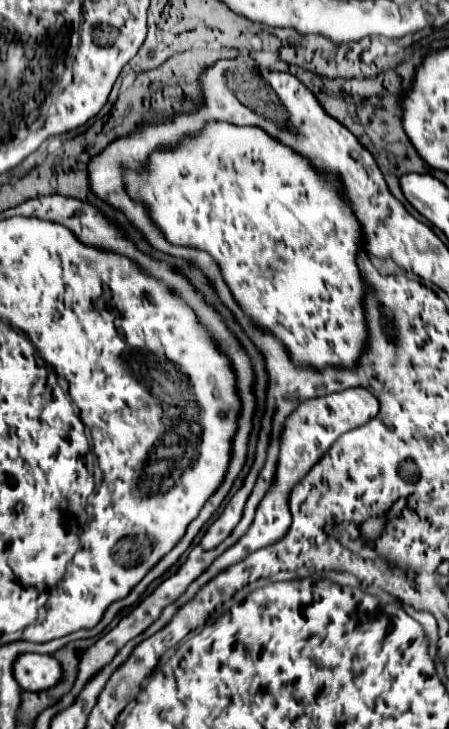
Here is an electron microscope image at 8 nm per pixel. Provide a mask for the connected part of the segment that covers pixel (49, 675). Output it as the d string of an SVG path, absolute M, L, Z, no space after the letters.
M20 654L14 660L14 678L22 690L48 690L62 678L60 664L46 654Z

